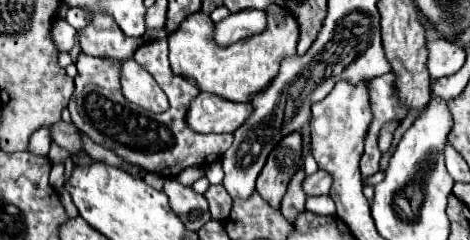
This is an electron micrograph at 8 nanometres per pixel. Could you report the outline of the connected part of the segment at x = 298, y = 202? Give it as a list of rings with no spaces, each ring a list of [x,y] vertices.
[[[299,170],[293,180],[289,182],[289,188],[287,188],[287,194],[283,198],[283,204],[281,204],[281,214],[287,218],[289,224],[293,224],[297,220],[297,216],[301,212],[305,212],[305,192],[301,190],[301,182],[305,178],[305,172]]]

